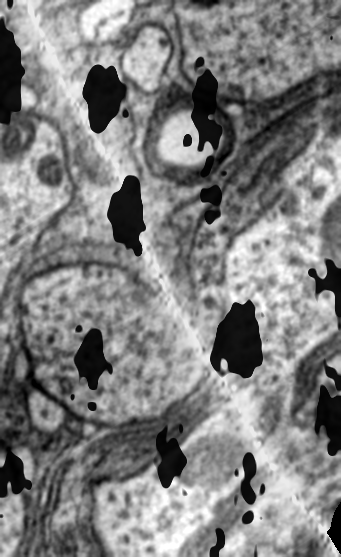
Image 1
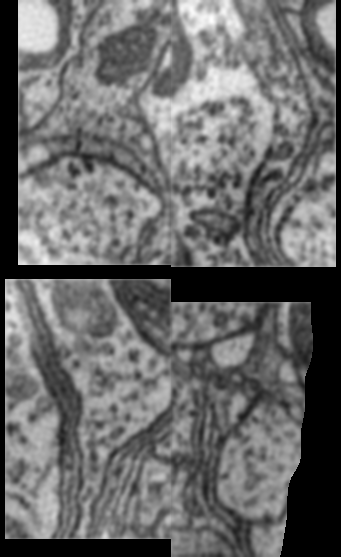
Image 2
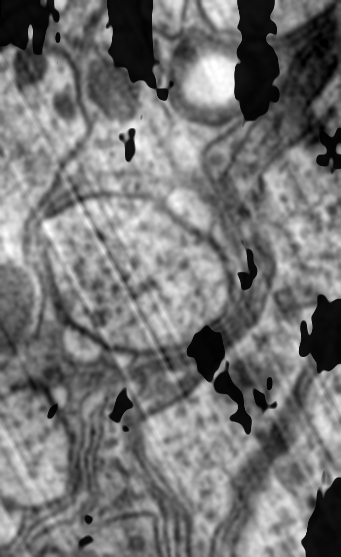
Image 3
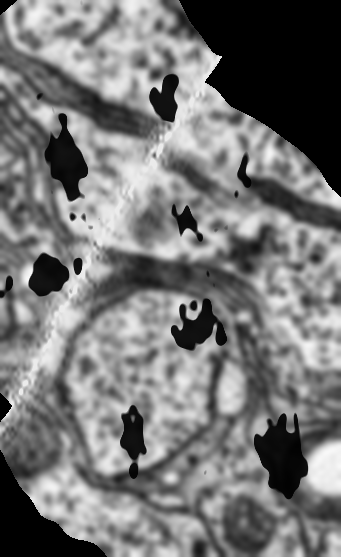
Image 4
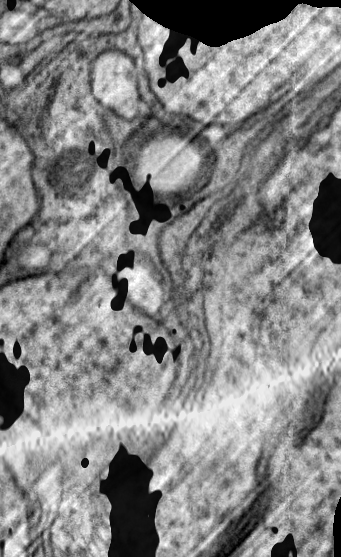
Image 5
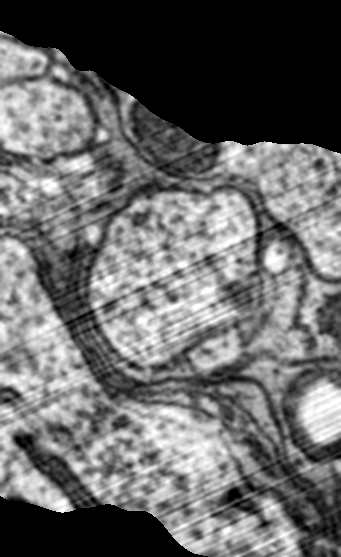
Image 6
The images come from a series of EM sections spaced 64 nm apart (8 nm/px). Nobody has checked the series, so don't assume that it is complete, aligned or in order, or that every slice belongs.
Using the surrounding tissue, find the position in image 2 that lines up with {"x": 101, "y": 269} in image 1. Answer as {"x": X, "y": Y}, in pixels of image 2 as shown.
{"x": 88, "y": 162}

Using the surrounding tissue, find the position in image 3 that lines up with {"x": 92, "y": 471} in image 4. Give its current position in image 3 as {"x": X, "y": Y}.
{"x": 33, "y": 233}

